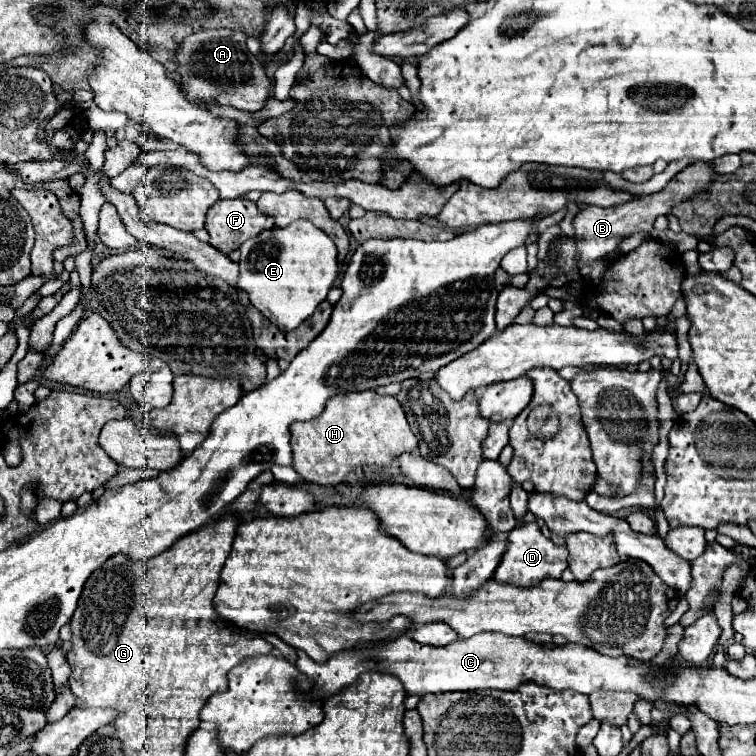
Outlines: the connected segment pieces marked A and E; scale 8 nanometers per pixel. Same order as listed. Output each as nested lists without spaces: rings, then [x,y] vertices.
[[[216,29],[194,33],[180,43],[176,63],[176,73],[182,77],[182,85],[194,101],[216,101],[220,105],[258,111],[272,95],[274,81],[266,75],[260,61],[248,51],[246,35],[242,31]]]
[[[308,219],[258,233],[240,245],[240,253],[238,287],[248,295],[250,303],[282,331],[296,329],[316,311],[340,271],[334,241]]]

